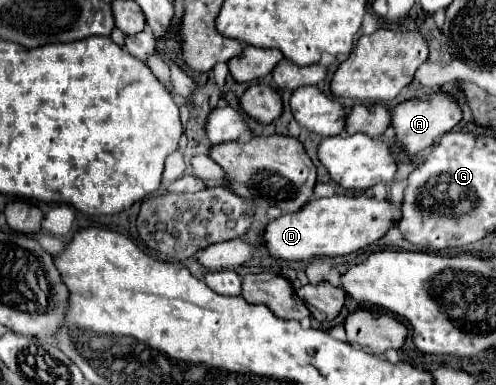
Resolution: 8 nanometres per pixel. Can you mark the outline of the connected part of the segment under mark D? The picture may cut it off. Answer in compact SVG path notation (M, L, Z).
M333 195L329 199L311 199L301 211L281 215L279 219L265 225L261 235L265 251L283 261L311 261L321 257L343 257L359 251L365 245L371 245L383 237L401 217L401 209L389 203L371 197L351 197L351 195Z

